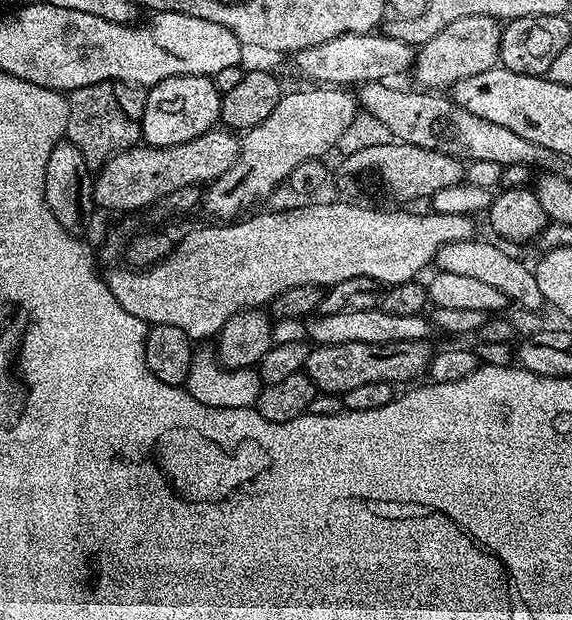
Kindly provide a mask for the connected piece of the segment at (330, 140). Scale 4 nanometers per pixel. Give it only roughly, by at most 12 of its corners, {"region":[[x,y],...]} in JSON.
{"region":[[343,87],[284,92],[242,134],[201,209],[242,218],[326,158],[357,112]]}

